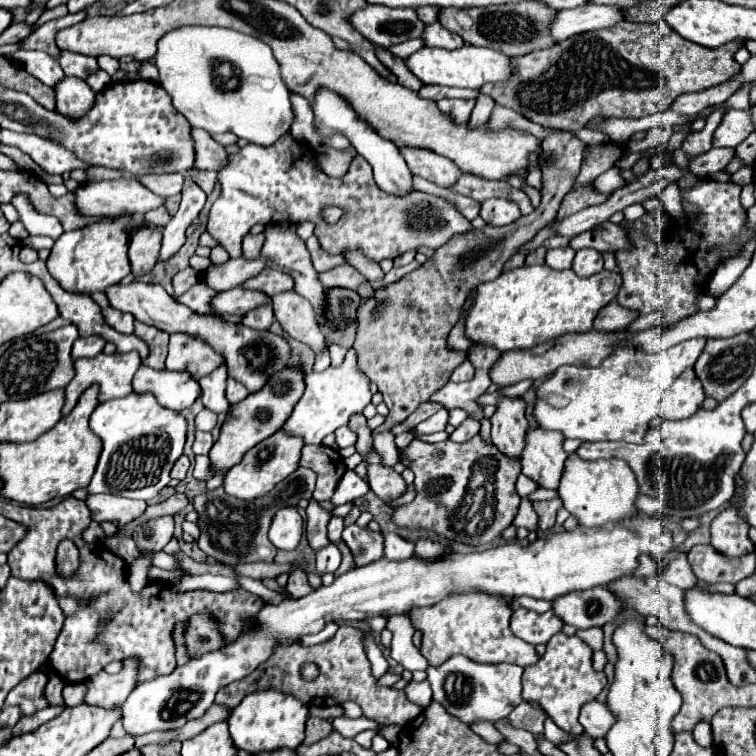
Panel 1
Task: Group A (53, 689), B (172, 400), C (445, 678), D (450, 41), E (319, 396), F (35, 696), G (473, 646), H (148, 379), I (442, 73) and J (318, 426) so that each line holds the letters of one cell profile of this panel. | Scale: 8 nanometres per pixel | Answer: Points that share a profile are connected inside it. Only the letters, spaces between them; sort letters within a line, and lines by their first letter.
A
B H
C
D
E J
F
G
I

